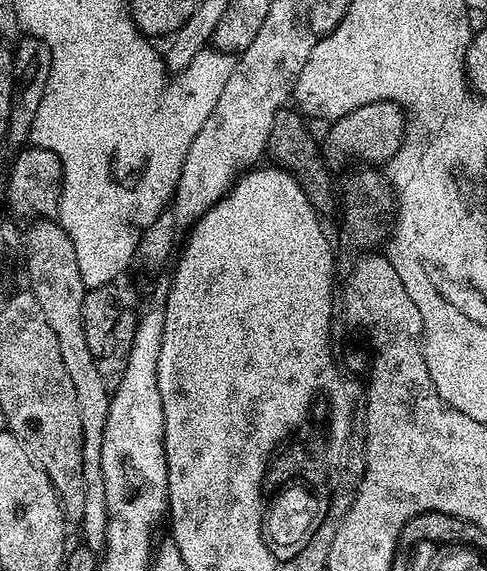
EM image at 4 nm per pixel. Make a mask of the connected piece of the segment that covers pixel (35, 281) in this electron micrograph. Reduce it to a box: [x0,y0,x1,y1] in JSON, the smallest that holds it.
[26,218,111,554]

